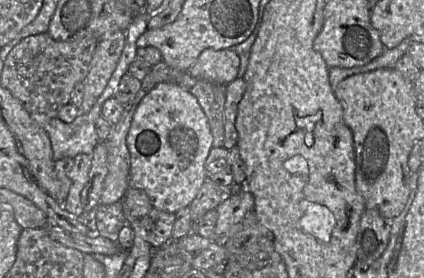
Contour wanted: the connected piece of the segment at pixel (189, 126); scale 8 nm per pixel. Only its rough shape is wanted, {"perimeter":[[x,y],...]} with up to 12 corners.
{"perimeter":[[159,83],[126,137],[129,187],[188,207],[213,148],[197,98]]}

